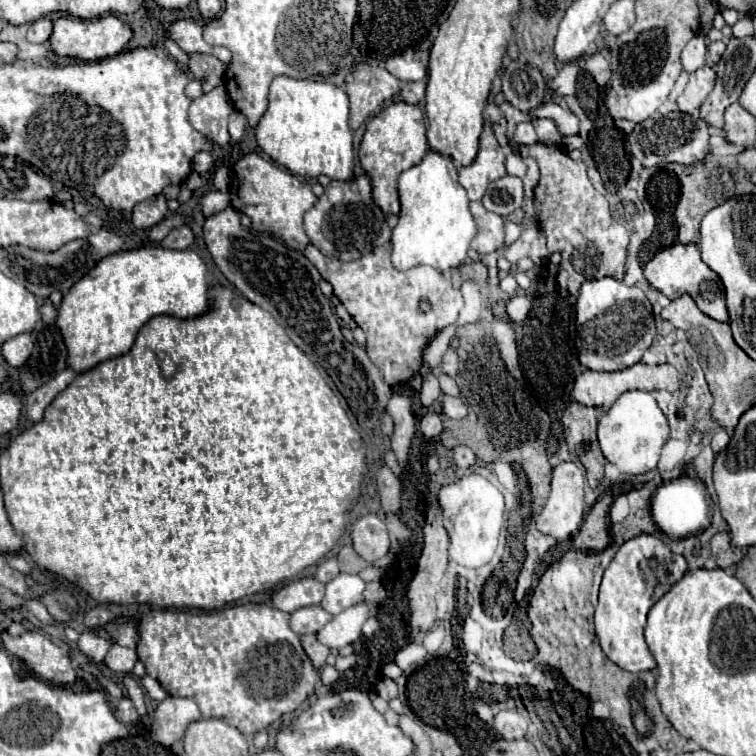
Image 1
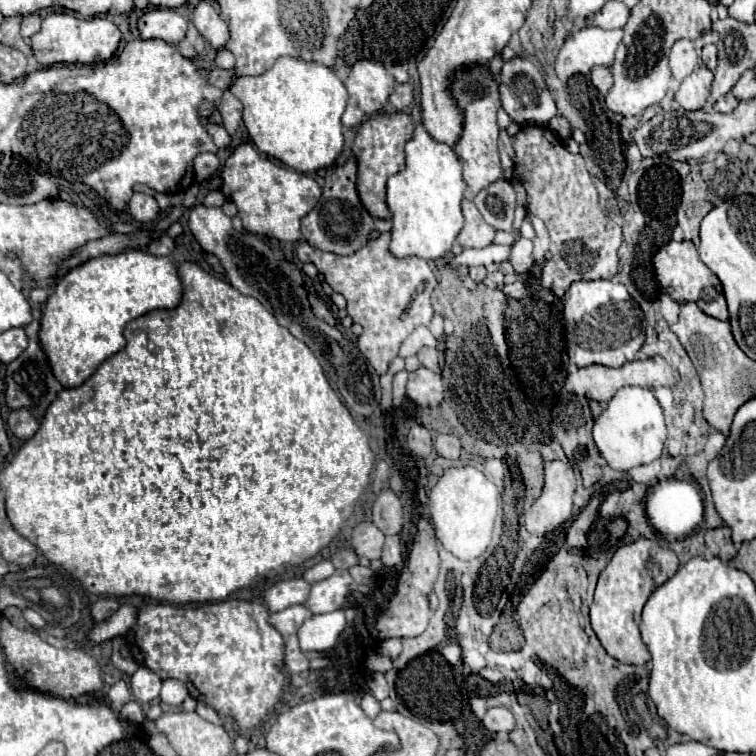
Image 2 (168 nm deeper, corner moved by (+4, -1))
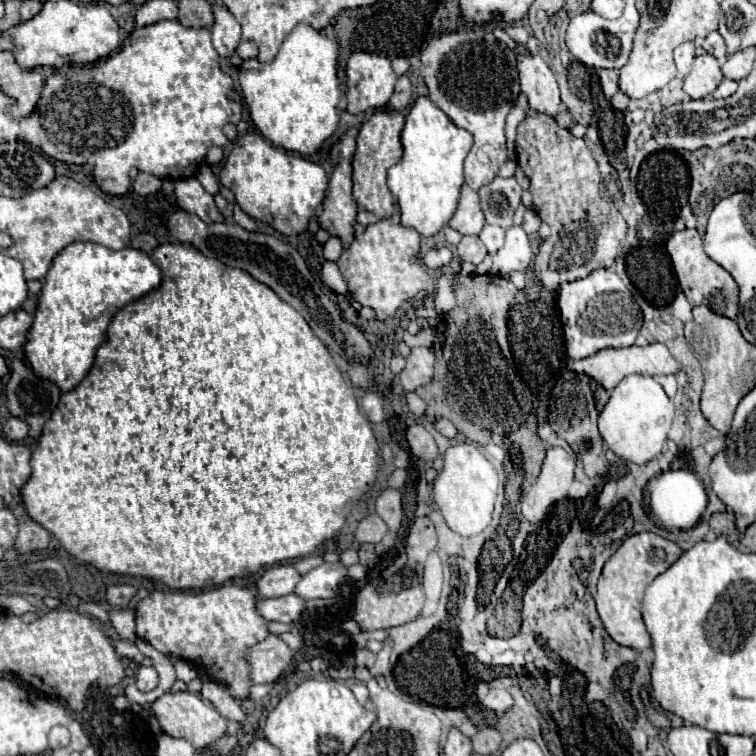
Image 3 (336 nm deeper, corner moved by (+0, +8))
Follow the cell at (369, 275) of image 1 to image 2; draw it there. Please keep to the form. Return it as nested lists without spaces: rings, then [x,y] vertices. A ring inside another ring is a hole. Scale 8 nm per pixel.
[[[380,234],[376,240],[368,242],[364,248],[350,256],[322,252],[318,248],[312,248],[308,242],[300,242],[296,248],[298,260],[302,264],[314,264],[324,280],[332,286],[332,290],[340,292],[346,298],[348,316],[364,328],[358,338],[358,348],[380,376],[388,372],[388,366],[398,356],[398,348],[406,340],[406,336],[418,325],[428,326],[434,316],[430,296],[435,280],[435,265],[416,256],[398,260],[390,254],[388,244],[390,234]]]

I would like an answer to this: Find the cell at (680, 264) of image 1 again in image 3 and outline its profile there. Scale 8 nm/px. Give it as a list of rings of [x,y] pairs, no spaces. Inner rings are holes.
[[[696,229],[676,231],[668,239],[666,249],[670,253],[670,259],[672,259],[680,289],[684,291],[686,299],[692,305],[706,305],[710,311],[714,311],[714,313],[718,313],[722,317],[736,319],[736,315],[738,315],[738,285],[736,285],[736,281],[732,279],[732,275],[726,269],[722,269],[718,263],[714,263],[704,253],[702,239],[700,239],[698,231]]]

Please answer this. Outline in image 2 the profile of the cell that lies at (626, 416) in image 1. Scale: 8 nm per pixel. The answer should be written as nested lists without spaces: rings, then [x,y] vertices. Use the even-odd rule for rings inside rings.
[[[640,386],[620,388],[608,402],[608,408],[594,422],[594,442],[610,468],[628,472],[634,466],[650,464],[660,458],[666,442],[662,408],[652,390]]]

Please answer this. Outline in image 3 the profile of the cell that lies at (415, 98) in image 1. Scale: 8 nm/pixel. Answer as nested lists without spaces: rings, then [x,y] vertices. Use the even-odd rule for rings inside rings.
[[[402,75],[396,83],[396,89],[394,89],[394,95],[390,99],[390,107],[394,107],[396,111],[404,111],[412,101],[412,85],[408,81],[406,75]]]

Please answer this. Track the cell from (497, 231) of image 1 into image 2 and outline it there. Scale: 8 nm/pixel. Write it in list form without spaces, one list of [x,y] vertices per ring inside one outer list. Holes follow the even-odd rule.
[[[464,200],[462,202],[462,212],[464,212],[464,228],[458,234],[458,244],[462,248],[486,248],[494,242],[496,230],[492,230],[492,226],[488,226],[482,218],[482,214],[478,212],[478,208]]]

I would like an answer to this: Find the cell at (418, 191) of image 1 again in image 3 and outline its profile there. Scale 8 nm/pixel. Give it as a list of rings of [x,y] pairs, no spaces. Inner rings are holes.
[[[416,97],[406,115],[400,139],[404,153],[402,159],[388,169],[388,187],[398,199],[402,225],[414,227],[424,237],[434,237],[448,225],[456,211],[460,187],[464,183],[462,163],[472,149],[472,135],[466,129],[456,127],[428,97]]]

